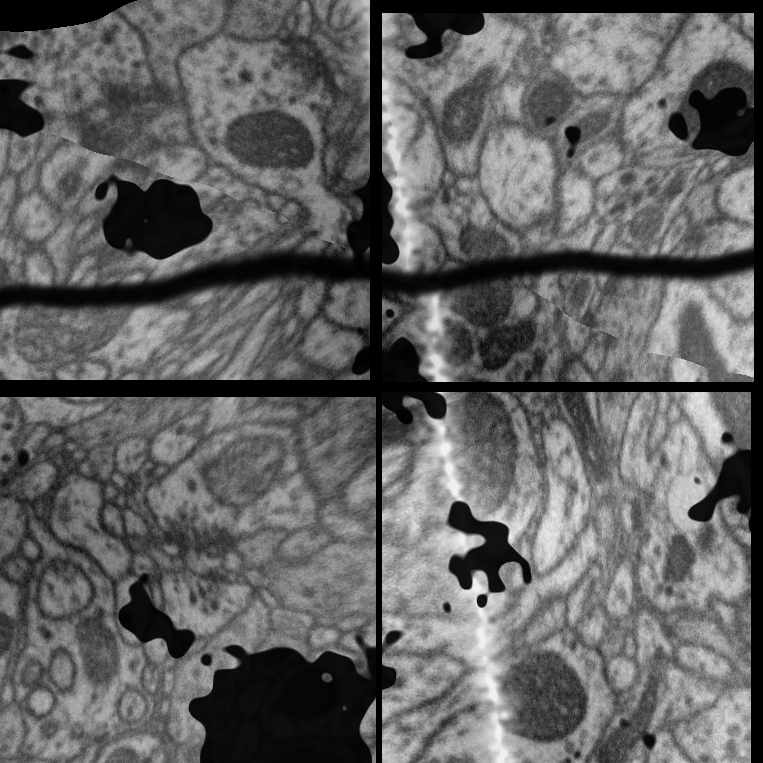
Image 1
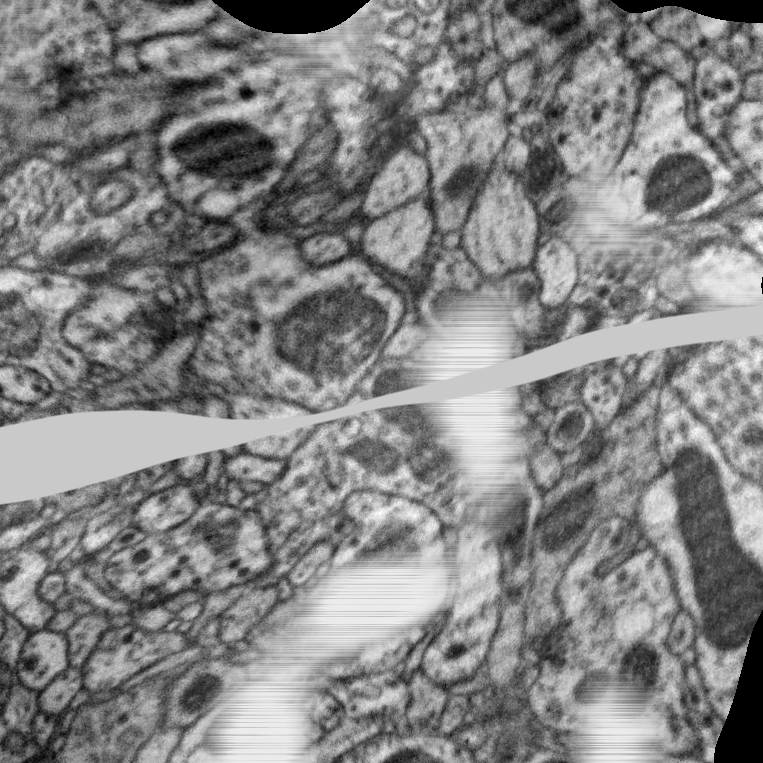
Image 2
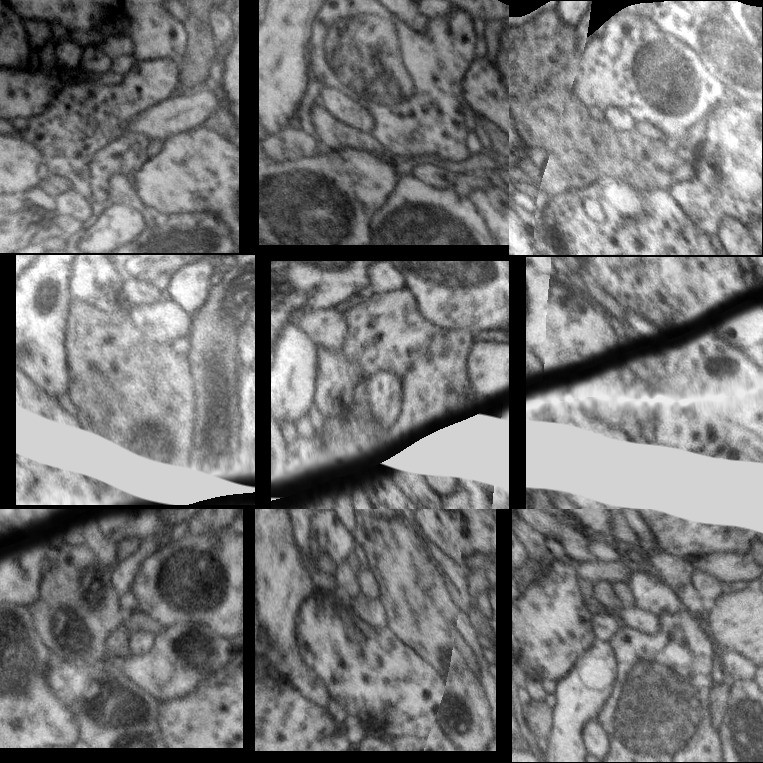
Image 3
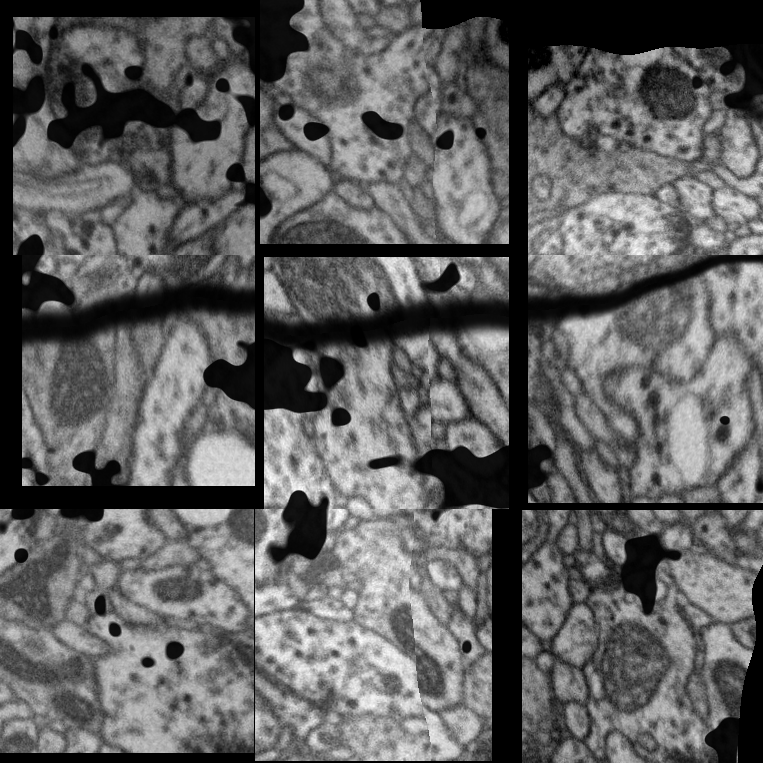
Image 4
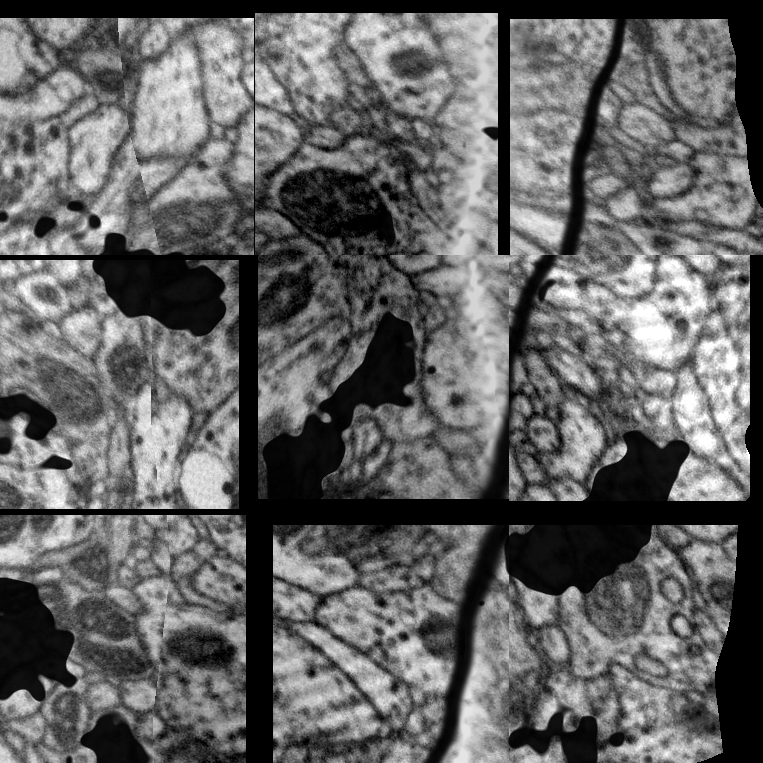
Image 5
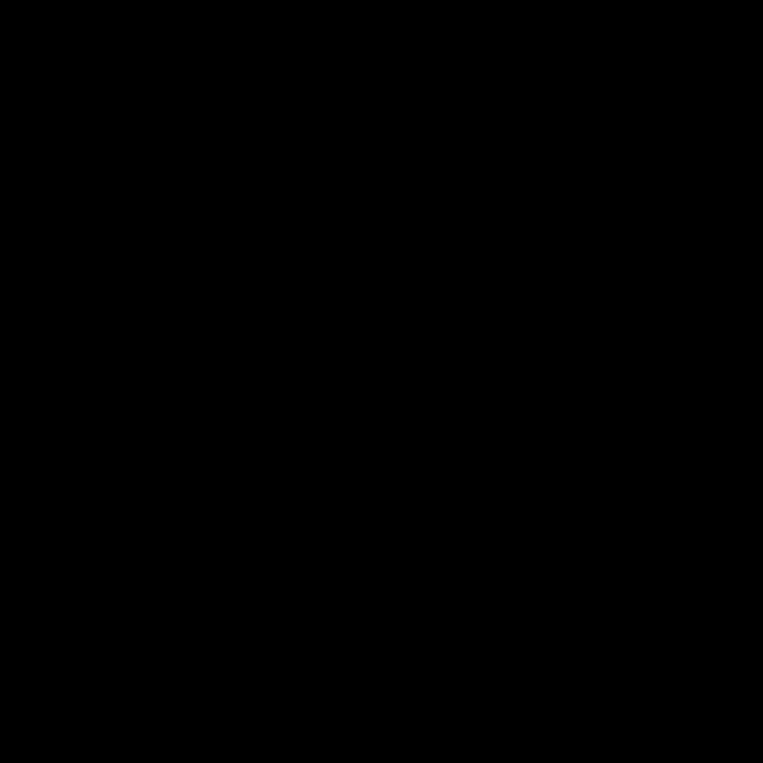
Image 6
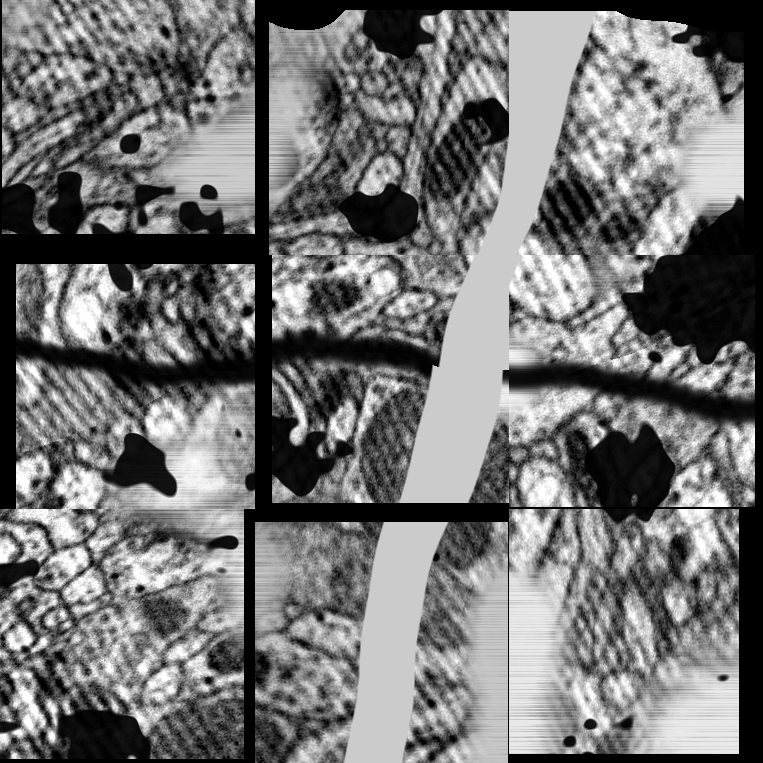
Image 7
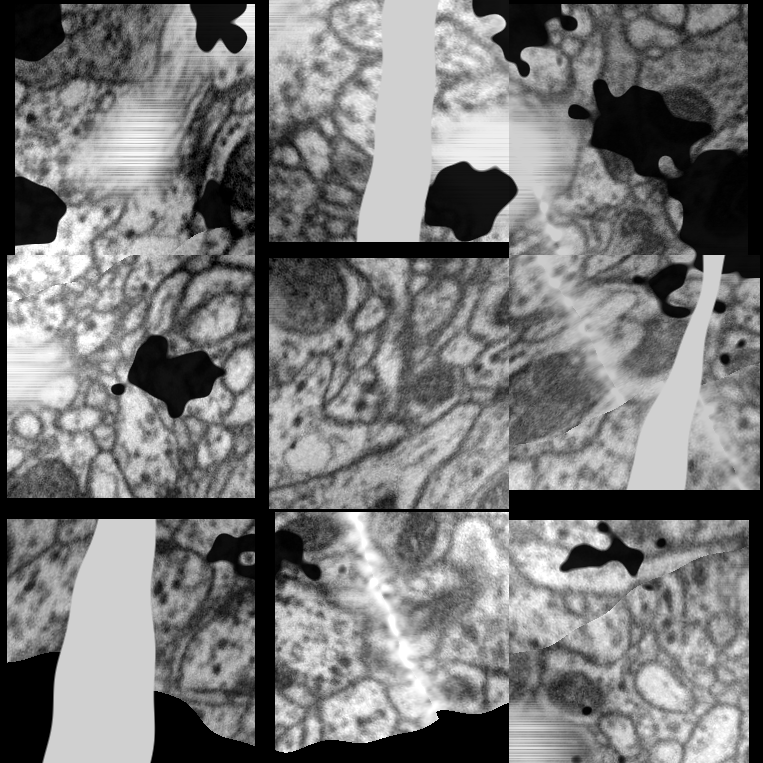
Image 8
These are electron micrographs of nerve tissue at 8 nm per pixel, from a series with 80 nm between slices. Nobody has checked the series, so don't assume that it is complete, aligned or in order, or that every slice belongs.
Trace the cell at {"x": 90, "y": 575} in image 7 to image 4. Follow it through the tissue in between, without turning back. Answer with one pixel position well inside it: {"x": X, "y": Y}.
{"x": 569, "y": 682}

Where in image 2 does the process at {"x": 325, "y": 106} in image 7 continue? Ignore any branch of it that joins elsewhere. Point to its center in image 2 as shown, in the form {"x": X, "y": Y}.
{"x": 289, "y": 331}

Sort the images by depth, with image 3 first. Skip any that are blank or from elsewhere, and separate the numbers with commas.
3, 8, 4, 5, 2, 1, 7

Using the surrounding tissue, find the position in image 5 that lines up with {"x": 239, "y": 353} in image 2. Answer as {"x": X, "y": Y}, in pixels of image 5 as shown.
{"x": 403, "y": 219}

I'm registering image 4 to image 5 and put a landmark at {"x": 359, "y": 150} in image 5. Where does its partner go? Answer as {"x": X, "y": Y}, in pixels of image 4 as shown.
{"x": 381, "y": 221}

